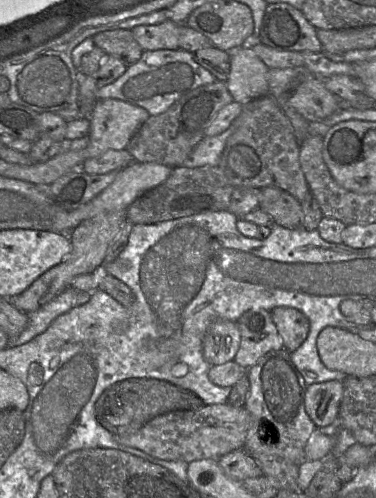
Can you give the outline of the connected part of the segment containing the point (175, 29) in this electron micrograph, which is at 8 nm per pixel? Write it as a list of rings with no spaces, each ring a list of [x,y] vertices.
[[[167,20],[155,25],[140,25],[131,31],[143,51],[180,50],[179,29],[180,24]]]

